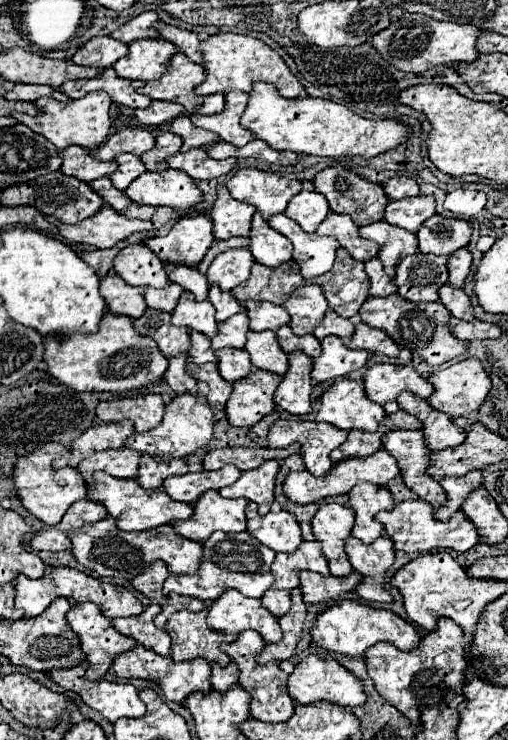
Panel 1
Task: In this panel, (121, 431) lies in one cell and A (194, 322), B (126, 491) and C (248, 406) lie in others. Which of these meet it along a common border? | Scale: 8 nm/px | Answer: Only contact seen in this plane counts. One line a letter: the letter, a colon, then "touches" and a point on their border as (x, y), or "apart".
A: apart
B: apart
C: apart

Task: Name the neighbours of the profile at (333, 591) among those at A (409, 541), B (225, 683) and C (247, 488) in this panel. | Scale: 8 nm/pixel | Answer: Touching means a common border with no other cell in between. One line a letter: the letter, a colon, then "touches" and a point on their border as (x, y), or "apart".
A: apart
B: apart
C: apart

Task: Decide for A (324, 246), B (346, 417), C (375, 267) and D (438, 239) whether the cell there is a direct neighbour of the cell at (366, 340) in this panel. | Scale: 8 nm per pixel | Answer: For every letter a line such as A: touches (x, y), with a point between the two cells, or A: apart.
A: apart
B: apart
C: apart
D: apart

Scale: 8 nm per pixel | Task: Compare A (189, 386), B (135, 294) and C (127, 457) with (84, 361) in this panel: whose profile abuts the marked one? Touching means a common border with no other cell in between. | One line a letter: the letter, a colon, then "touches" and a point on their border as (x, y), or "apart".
A: touches (166, 368)
B: touches (121, 314)
C: apart

